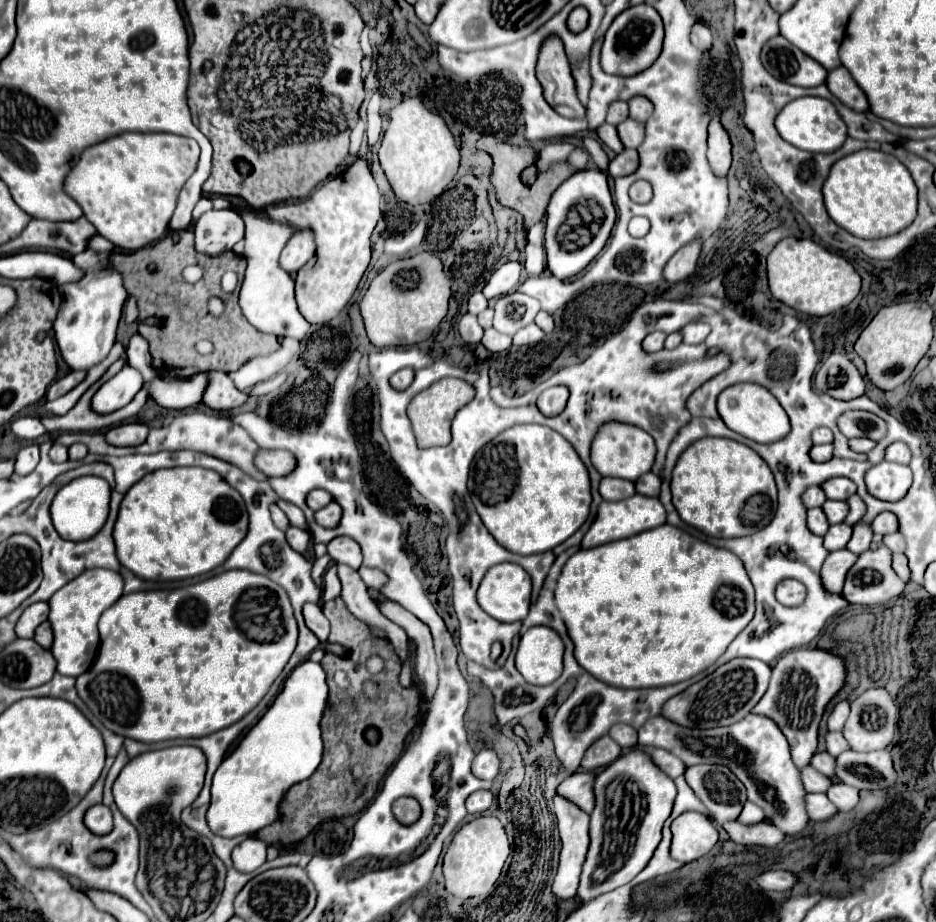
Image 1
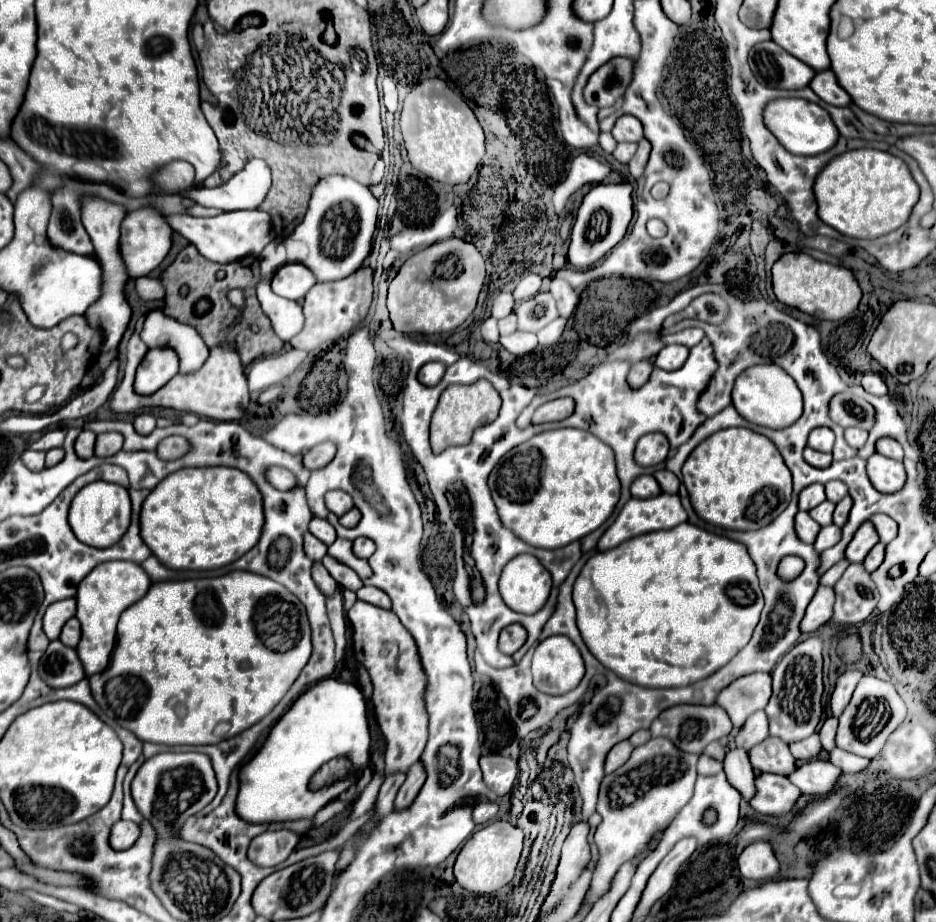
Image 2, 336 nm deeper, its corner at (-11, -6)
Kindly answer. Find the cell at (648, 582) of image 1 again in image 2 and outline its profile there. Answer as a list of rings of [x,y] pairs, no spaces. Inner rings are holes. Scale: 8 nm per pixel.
[[[683,523],[683,525],[667,529],[667,531],[655,531],[655,533],[645,533],[645,535],[633,537],[631,541],[621,543],[619,547],[615,547],[611,551],[595,553],[585,563],[585,567],[579,573],[579,579],[575,581],[573,603],[575,603],[575,609],[577,609],[577,627],[583,635],[585,645],[589,647],[589,651],[595,655],[597,661],[601,661],[617,677],[627,679],[635,685],[669,689],[669,687],[683,687],[683,685],[697,683],[697,681],[709,677],[711,673],[715,673],[717,669],[721,669],[725,663],[729,663],[741,651],[741,647],[749,643],[751,633],[753,633],[755,625],[759,623],[759,615],[761,615],[761,609],[763,609],[763,595],[761,595],[761,589],[759,589],[759,583],[757,583],[755,565],[753,565],[747,549],[741,543],[731,541],[727,537],[719,537],[715,533],[709,533],[709,531],[703,531],[703,529],[699,529],[691,523]]]

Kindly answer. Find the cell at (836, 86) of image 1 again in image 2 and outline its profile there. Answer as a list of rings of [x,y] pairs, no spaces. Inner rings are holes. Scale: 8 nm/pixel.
[[[831,69],[827,71],[819,71],[815,75],[815,79],[809,85],[825,103],[837,105],[837,107],[849,107],[851,105],[851,97],[847,95],[847,91],[843,91],[843,87],[839,85],[839,81],[835,79],[835,73]]]

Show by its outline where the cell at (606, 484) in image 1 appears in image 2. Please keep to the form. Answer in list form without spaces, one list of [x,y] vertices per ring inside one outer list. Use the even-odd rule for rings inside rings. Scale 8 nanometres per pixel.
[[[641,475],[637,477],[633,483],[631,483],[631,495],[633,497],[653,497],[653,495],[659,495],[661,489],[659,489],[659,483],[655,481],[653,475]]]

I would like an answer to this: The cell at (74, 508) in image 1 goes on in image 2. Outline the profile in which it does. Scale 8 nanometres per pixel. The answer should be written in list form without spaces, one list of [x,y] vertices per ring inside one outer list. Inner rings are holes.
[[[93,481],[91,485],[85,485],[75,495],[69,509],[69,525],[75,537],[85,545],[93,545],[99,549],[115,545],[127,531],[129,521],[131,521],[131,501],[127,489],[107,481]]]

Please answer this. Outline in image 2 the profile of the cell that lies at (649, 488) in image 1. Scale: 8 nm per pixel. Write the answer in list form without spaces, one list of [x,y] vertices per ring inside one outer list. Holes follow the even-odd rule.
[[[661,469],[661,471],[655,471],[653,477],[655,477],[657,483],[661,485],[661,491],[665,491],[665,493],[677,493],[677,489],[679,489],[679,479],[677,479],[671,471]]]

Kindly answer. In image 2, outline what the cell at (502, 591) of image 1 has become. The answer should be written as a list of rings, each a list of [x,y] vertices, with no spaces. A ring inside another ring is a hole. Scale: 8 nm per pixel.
[[[519,555],[511,559],[499,579],[499,593],[503,603],[517,613],[537,613],[551,591],[551,575],[533,555]]]

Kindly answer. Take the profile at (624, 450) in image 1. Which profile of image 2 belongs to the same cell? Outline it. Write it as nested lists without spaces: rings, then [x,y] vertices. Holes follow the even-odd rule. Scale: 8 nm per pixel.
[[[647,433],[637,441],[635,463],[641,467],[655,467],[667,459],[669,443],[661,433]]]

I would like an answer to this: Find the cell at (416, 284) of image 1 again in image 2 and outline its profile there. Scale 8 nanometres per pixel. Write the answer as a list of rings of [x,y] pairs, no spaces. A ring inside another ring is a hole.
[[[445,239],[415,253],[401,265],[397,277],[389,285],[387,309],[393,329],[399,333],[419,333],[419,335],[447,333],[457,329],[473,313],[477,305],[477,295],[483,287],[483,277],[485,277],[485,259],[479,255],[473,243],[467,243],[463,239]]]

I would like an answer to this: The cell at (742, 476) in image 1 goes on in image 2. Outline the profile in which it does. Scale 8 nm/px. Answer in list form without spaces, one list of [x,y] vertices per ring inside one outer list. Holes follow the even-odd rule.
[[[723,429],[699,443],[683,465],[683,483],[695,513],[721,529],[755,531],[781,515],[791,499],[791,471],[777,447],[751,429]]]

